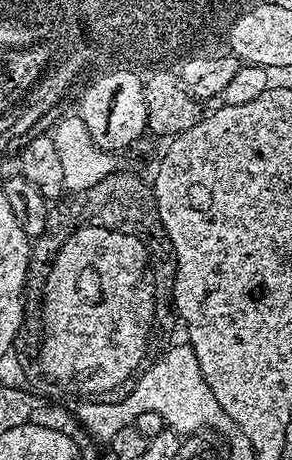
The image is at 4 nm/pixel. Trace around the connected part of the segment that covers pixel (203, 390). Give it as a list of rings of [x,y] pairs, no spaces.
[[[170,347],[148,367],[137,376],[136,382],[125,392],[127,395],[119,403],[78,401],[73,404],[74,416],[86,430],[87,436],[94,438],[95,435],[98,439],[109,441],[122,427],[133,424],[134,419],[140,417],[140,413],[160,413],[167,428],[182,437],[207,431],[217,433],[227,440],[239,438],[240,432],[232,417],[228,417],[228,413],[220,409],[216,393],[208,389],[208,381],[204,381],[204,373],[200,373],[200,361],[196,361],[196,353],[191,347]]]

